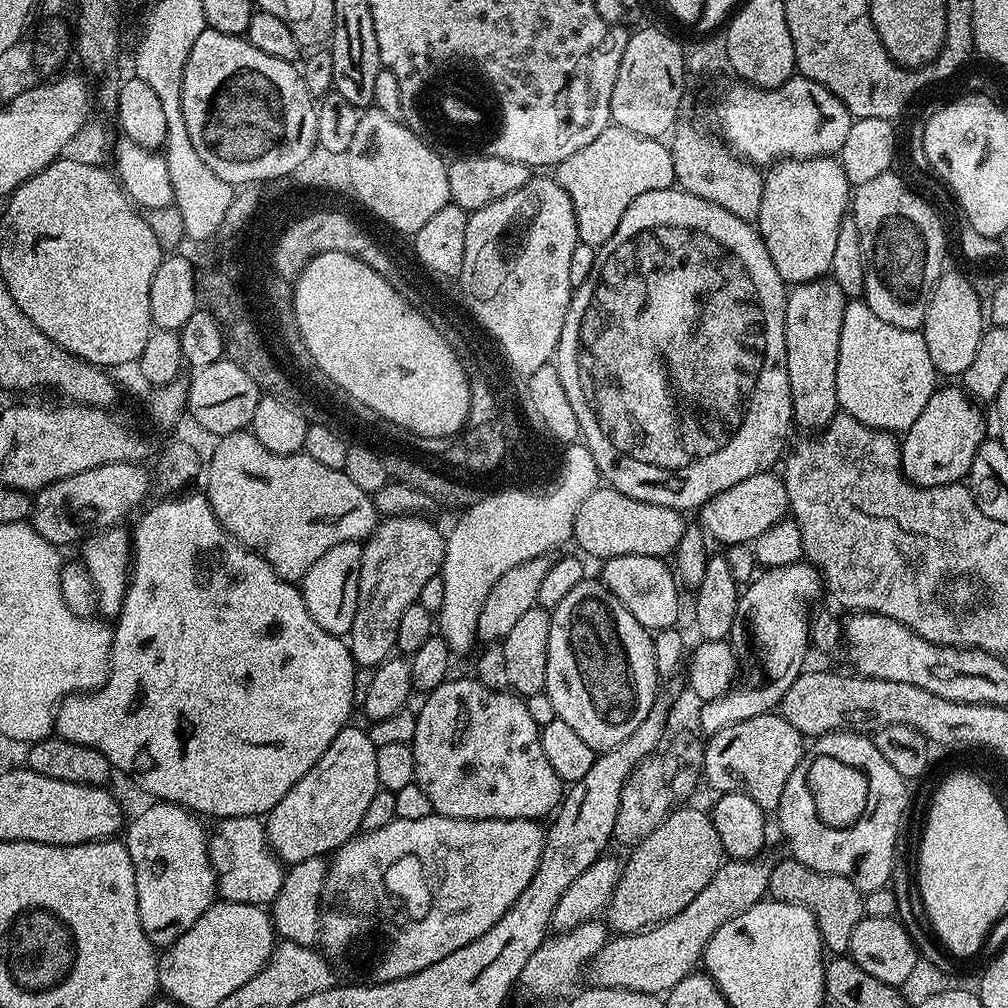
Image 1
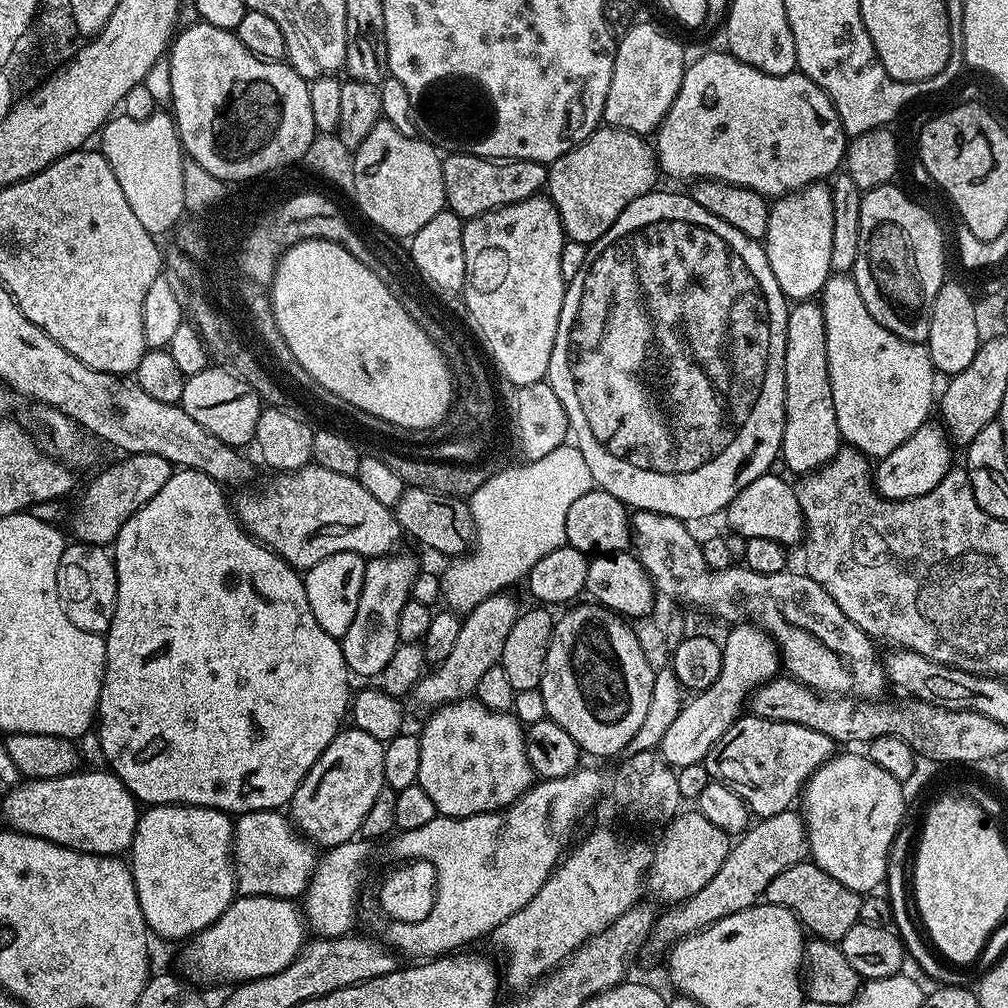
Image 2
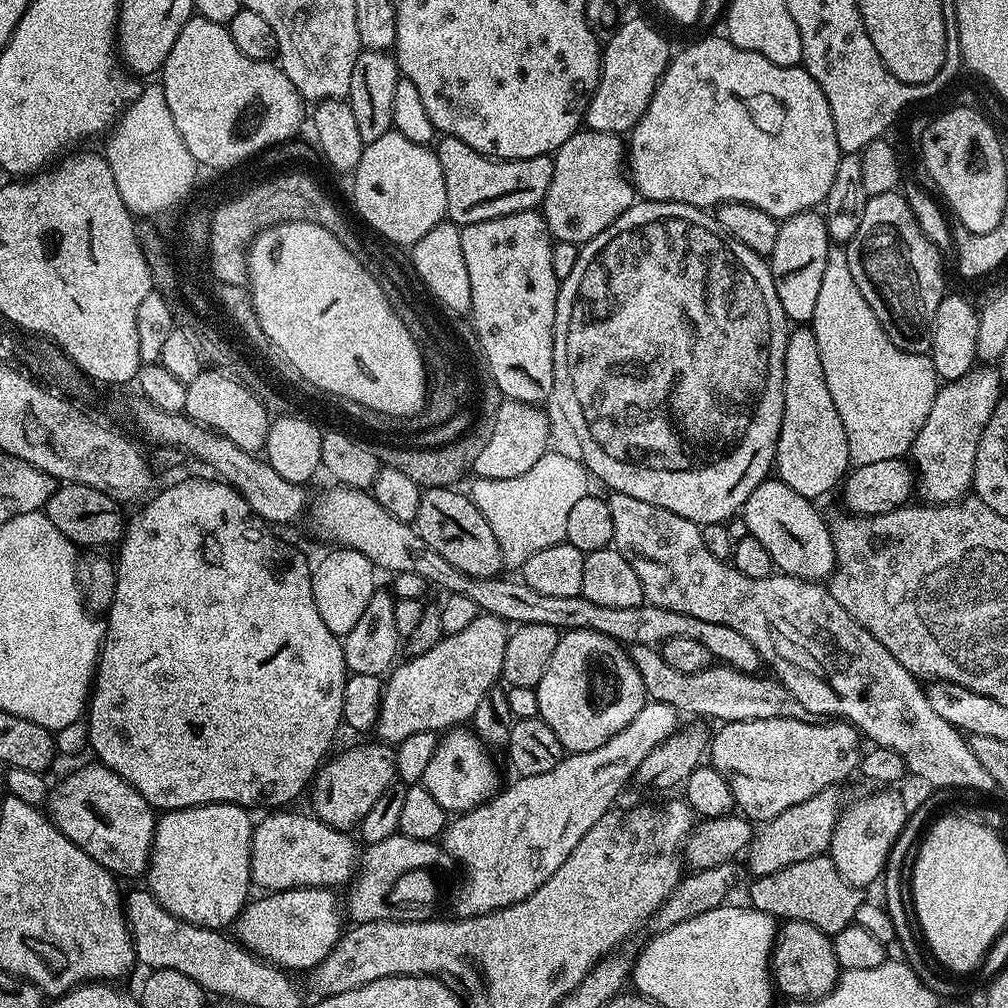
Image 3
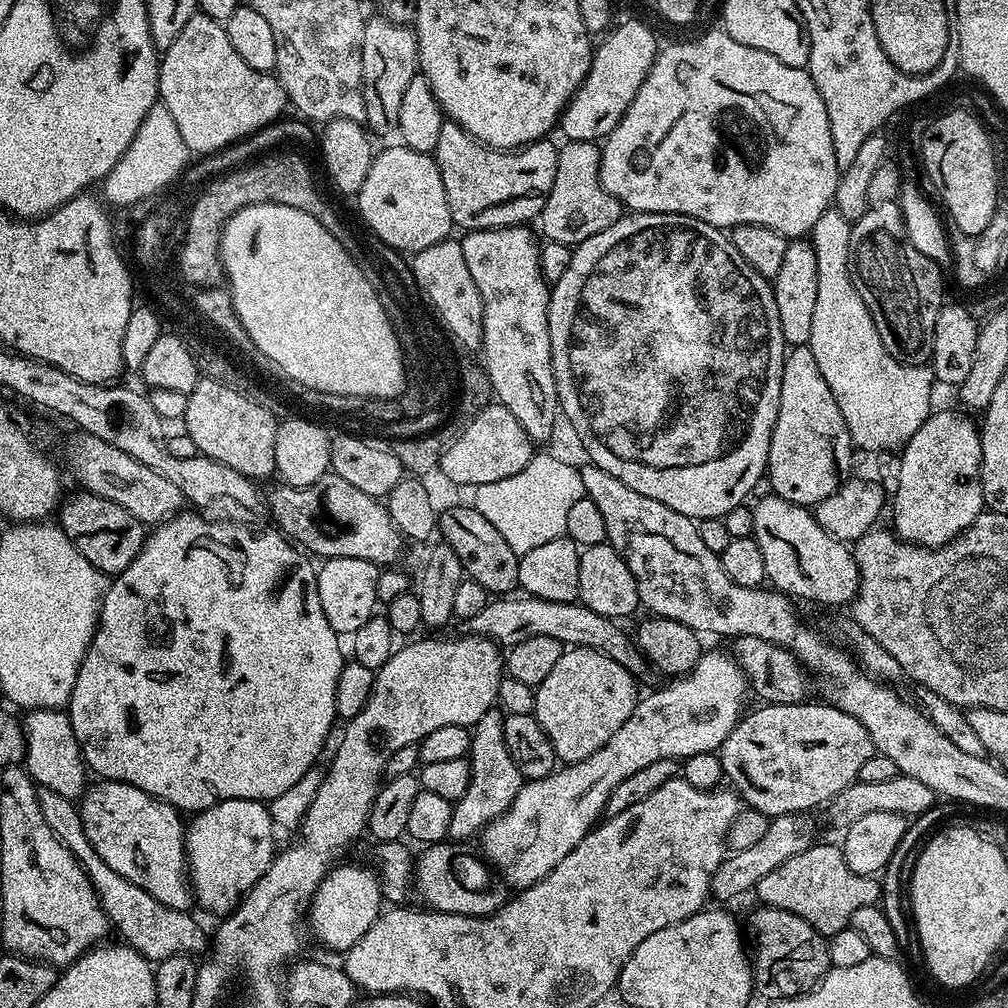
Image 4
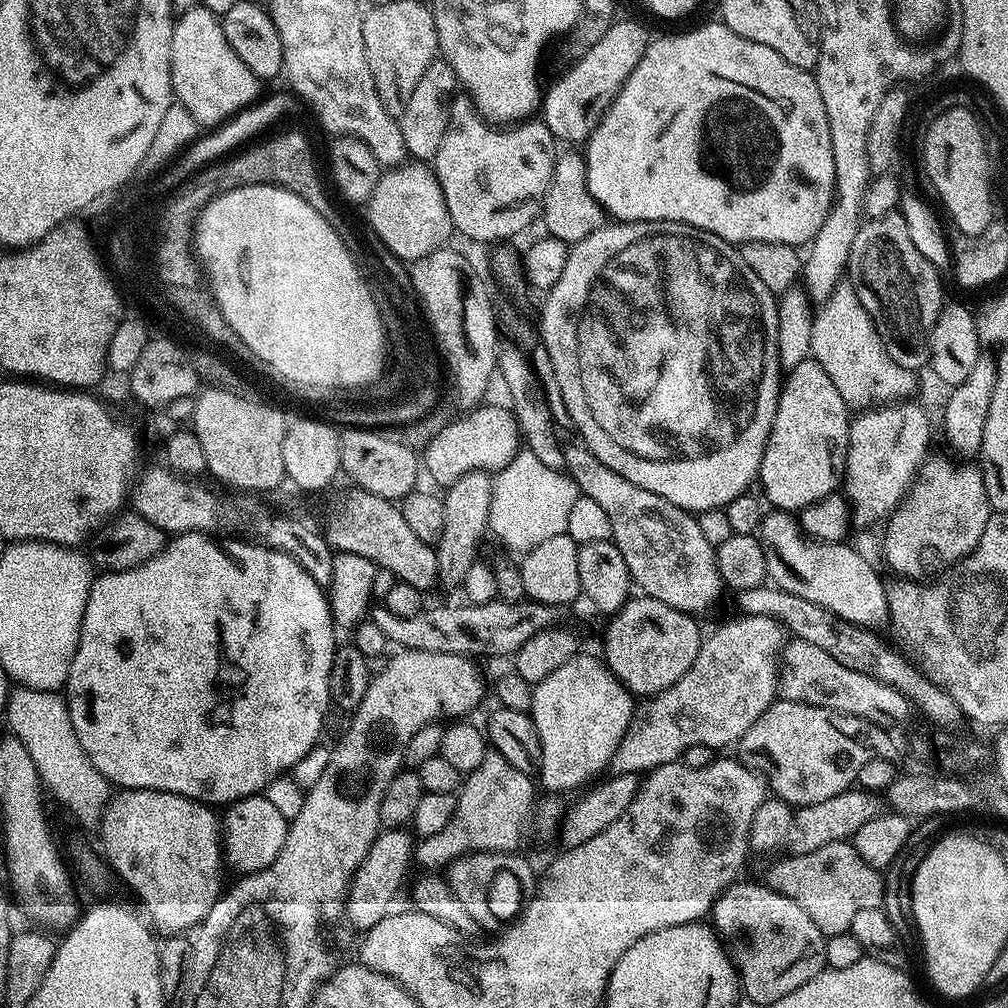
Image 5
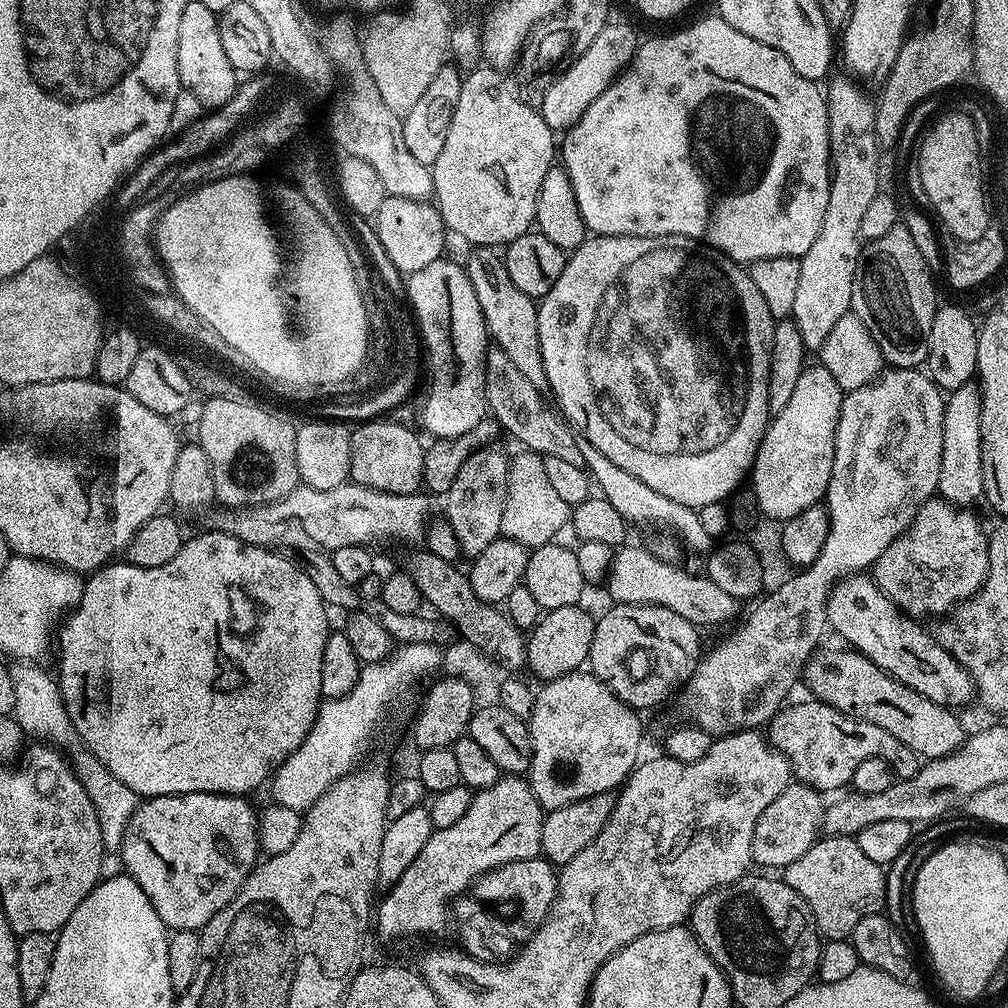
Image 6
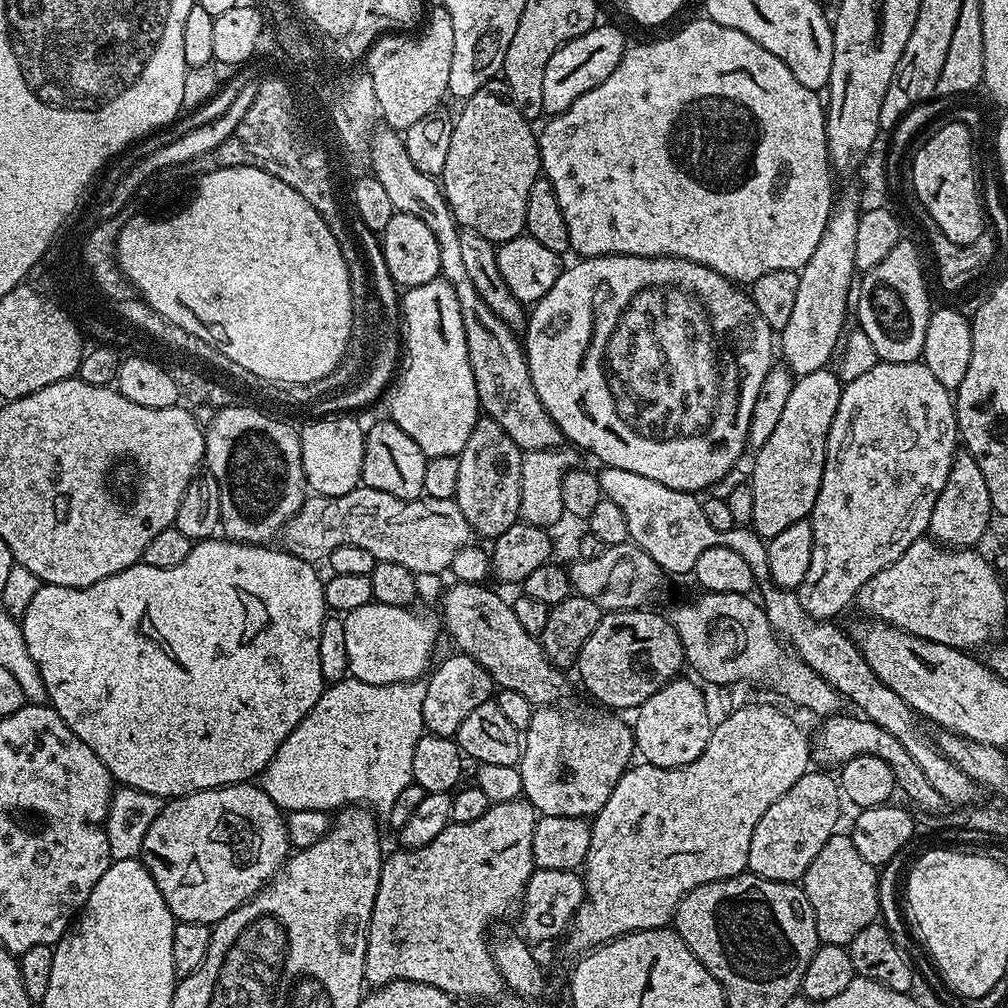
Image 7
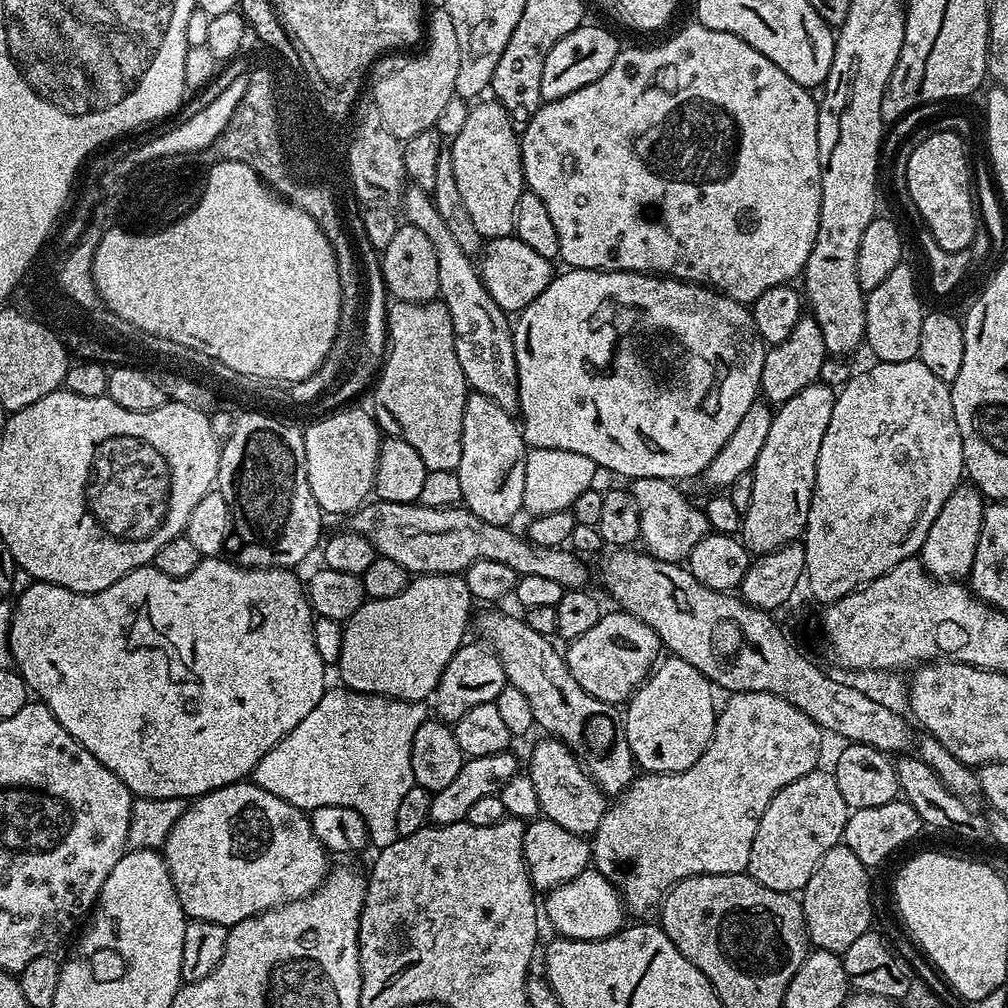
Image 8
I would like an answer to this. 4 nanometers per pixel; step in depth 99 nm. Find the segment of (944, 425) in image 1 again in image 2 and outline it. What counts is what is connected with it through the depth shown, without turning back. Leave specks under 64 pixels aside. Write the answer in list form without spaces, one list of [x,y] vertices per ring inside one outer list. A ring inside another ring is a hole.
[[[935,423],[922,425],[910,434],[910,438],[906,438],[906,442],[902,442],[902,446],[898,446],[898,450],[890,450],[890,454],[879,457],[874,468],[874,483],[880,495],[888,500],[917,500],[919,496],[929,496],[942,478],[952,471],[954,461],[948,449],[949,441],[943,427]]]

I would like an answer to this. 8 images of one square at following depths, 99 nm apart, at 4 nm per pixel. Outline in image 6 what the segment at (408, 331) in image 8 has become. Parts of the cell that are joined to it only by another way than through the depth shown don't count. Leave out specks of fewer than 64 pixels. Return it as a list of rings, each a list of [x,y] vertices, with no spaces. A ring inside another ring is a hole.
[[[441,258],[430,262],[430,266],[422,266],[422,270],[411,273],[407,277],[408,280],[408,300],[412,303],[411,315],[416,315],[416,320],[420,323],[420,330],[418,326],[418,336],[422,341],[423,351],[428,351],[428,372],[432,375],[432,381],[428,384],[428,393],[424,396],[424,405],[420,408],[420,424],[426,431],[432,435],[436,440],[453,440],[456,436],[465,436],[470,430],[478,424],[486,416],[486,397],[484,394],[484,358],[486,355],[486,347],[489,343],[490,337],[488,335],[488,327],[482,318],[482,306],[478,306],[478,297],[474,294],[474,286],[470,286],[470,278],[463,263],[455,264],[449,258]]]

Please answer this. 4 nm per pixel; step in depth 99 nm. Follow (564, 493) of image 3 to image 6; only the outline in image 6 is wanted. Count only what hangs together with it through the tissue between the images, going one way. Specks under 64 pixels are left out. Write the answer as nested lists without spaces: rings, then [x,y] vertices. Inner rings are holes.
[[[520,450],[516,457],[513,455],[508,466],[508,489],[504,495],[504,509],[502,510],[502,524],[500,526],[501,533],[507,539],[518,542],[531,550],[533,548],[541,548],[544,544],[553,543],[559,537],[556,535],[563,528],[565,531],[569,520],[570,506],[555,492],[554,486],[550,486],[550,478],[546,478],[543,459],[537,453],[527,450]]]

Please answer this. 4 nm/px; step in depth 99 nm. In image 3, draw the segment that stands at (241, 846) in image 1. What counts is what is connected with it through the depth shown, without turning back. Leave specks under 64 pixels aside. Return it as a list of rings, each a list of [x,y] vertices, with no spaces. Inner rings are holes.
[[[276,810],[270,813],[267,813],[266,817],[264,817],[261,821],[260,819],[255,823],[252,831],[252,840],[251,840],[251,876],[252,882],[255,887],[262,887],[263,891],[266,892],[282,892],[286,889],[292,888],[301,888],[301,887],[331,887],[336,888],[337,885],[345,882],[349,883],[354,877],[358,870],[358,865],[360,862],[360,846],[357,842],[357,839],[350,835],[347,831],[343,829],[336,829],[334,827],[330,827],[326,823],[322,823],[319,819],[315,817],[315,815],[306,813],[304,815],[298,812],[288,812],[292,810]]]

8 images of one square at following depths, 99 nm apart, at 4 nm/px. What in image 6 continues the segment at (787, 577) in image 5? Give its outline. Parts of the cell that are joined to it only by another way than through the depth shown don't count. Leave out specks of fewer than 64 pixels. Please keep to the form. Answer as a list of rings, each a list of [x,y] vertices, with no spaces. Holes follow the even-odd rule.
[[[868,574],[846,576],[838,581],[828,596],[828,623],[860,655],[874,662],[898,682],[918,690],[930,702],[938,702],[953,710],[973,703],[972,679],[957,660],[907,612],[901,612],[892,599],[877,586]]]

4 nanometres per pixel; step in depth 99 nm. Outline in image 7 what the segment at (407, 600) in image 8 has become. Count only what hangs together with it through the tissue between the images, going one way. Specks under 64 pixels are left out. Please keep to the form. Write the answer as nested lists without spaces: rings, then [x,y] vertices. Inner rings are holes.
[[[367,606],[354,609],[343,617],[343,621],[351,679],[370,682],[374,686],[386,686],[407,684],[425,675],[429,667],[428,655],[436,648],[436,628],[427,624],[422,617],[415,616],[412,610]]]

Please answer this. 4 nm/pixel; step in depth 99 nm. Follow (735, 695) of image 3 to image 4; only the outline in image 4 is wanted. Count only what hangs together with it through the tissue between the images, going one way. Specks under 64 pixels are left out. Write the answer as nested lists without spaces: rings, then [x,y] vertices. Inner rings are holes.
[[[506,596],[489,601],[481,613],[468,622],[469,631],[473,635],[495,640],[499,645],[508,648],[530,637],[554,638],[562,645],[593,648],[614,658],[614,662],[618,662],[618,666],[625,668],[637,681],[644,682],[648,675],[653,675],[654,669],[636,645],[635,639],[629,633],[627,636],[616,625],[619,623],[613,617],[594,614],[594,610],[579,602],[567,604],[529,596],[518,597]]]

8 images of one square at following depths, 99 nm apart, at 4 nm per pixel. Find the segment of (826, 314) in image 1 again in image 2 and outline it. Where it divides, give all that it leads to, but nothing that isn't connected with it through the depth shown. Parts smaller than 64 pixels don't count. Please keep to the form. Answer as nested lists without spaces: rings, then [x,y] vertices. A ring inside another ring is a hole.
[[[815,299],[802,300],[791,305],[786,326],[784,433],[780,443],[782,464],[784,460],[785,466],[795,474],[814,472],[830,463],[841,447],[826,362],[826,322]]]

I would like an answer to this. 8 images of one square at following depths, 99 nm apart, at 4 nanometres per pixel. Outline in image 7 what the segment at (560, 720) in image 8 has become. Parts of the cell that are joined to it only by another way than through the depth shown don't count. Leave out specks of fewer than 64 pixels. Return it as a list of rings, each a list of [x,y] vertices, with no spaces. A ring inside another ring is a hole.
[[[452,582],[452,585],[444,592],[444,624],[448,627],[448,632],[452,635],[452,640],[457,644],[459,651],[463,655],[474,658],[474,662],[478,662],[478,666],[482,666],[492,676],[492,683],[497,689],[505,688],[506,690],[514,690],[518,694],[522,694],[530,701],[534,706],[552,706],[557,703],[556,700],[564,692],[564,676],[565,673],[561,669],[556,668],[550,661],[548,661],[548,655],[542,650],[539,639],[537,637],[526,634],[526,629],[518,623],[518,617],[515,616],[511,603],[506,599],[503,600],[494,589],[488,588],[484,584],[462,584],[459,582]]]

